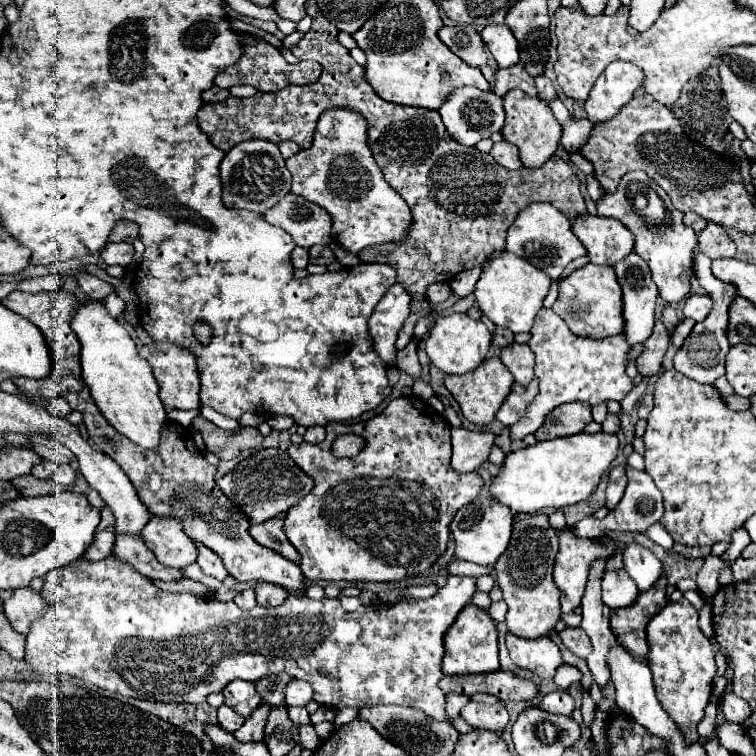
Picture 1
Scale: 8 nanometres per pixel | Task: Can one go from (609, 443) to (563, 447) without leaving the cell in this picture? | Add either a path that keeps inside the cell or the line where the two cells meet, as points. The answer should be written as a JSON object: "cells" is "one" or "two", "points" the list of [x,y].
{"cells":"one","points":[[587,451]]}

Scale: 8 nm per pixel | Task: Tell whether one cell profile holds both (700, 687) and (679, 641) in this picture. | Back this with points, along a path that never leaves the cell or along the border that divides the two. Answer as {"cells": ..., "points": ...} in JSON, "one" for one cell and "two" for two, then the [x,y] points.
{"cells":"one","points":[[691,673]]}

